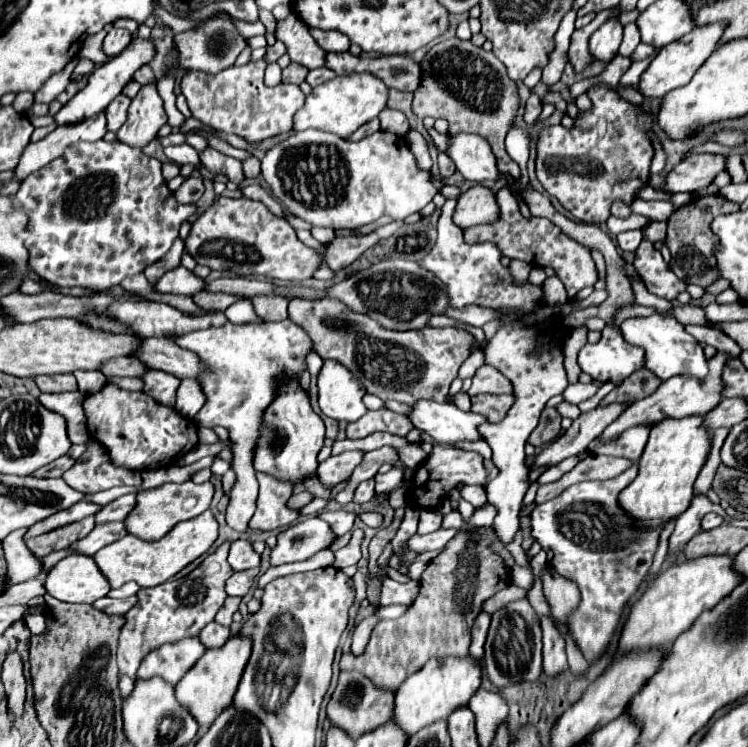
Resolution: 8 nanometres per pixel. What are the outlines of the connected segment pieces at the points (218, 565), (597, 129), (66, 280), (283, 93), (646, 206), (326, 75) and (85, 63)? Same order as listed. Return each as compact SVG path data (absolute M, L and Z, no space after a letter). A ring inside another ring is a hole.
M224 542L214 554L206 556L204 562L194 568L184 580L168 580L164 584L152 586L152 588L140 588L138 590L138 606L126 614L126 626L120 634L118 644L118 670L120 674L130 676L136 680L136 670L142 662L142 658L160 648L162 644L180 642L182 638L194 638L200 634L200 630L210 624L218 612L218 608L226 600L224 584L234 574L230 572L230 566L226 566L226 554L230 544Z
M592 88L588 92L592 100L590 112L580 112L574 126L566 130L562 124L542 128L536 142L536 178L544 186L544 190L554 196L578 222L586 224L604 224L610 216L610 202L620 198L626 204L638 196L640 188L648 182L648 168L654 156L652 142L648 132L652 130L652 116L642 112L640 106L634 106L610 88Z
M102 140L70 144L50 166L24 178L14 200L22 204L28 216L26 250L30 254L30 268L54 286L96 286L92 290L108 290L162 258L174 238L178 238L180 224L196 212L196 206L176 202L162 178L160 166L160 160L146 156L138 148L116 140Z
M262 58L258 62L248 62L246 66L232 66L228 70L218 72L218 74L202 74L202 72L184 74L180 86L182 86L182 94L186 96L186 102L188 102L192 116L198 118L200 122L212 126L218 132L236 134L236 136L244 138L248 144L256 144L256 142L262 142L266 138L280 136L280 134L288 132L292 128L292 118L294 118L296 110L302 108L302 102L306 96L294 84L278 84L272 88L266 86L264 84L264 68L266 68L266 60Z
M636 199L631 205L632 213L648 216L655 221L668 221L673 212L673 205L665 200Z
M316 68L316 70L310 70L310 72L308 72L306 82L314 88L314 86L318 86L318 84L322 84L322 82L332 80L334 76L336 76L336 74L334 74L330 68Z
M82 58L78 64L76 64L76 68L74 68L74 72L72 72L72 82L78 78L78 76L84 76L84 74L90 74L92 70L96 68L96 64L92 62L92 60L86 60L86 58Z

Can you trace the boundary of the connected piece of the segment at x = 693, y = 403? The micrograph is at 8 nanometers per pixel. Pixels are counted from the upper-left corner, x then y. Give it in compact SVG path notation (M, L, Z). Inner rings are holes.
M716 352L712 358L708 358L708 368L710 368L710 372L708 372L708 376L706 376L704 380L692 378L692 376L688 376L688 374L678 374L676 378L668 378L670 382L664 380L654 394L650 394L650 396L646 396L646 398L634 402L618 420L614 420L614 422L602 432L600 438L616 438L618 434L622 434L622 430L628 430L630 426L638 426L638 424L642 424L642 422L656 424L656 422L660 422L660 420L664 420L664 418L676 418L676 416L684 418L684 416L692 416L692 414L702 414L702 416L708 414L708 412L714 410L714 408L720 404L720 400L722 400L722 388L724 388L724 384L722 384L722 370L724 370L724 366L726 366L726 362L728 362L730 358L732 358L732 356L726 354L726 352Z

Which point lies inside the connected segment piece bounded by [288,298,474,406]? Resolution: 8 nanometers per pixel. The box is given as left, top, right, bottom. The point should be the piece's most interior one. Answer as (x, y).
(404, 366)

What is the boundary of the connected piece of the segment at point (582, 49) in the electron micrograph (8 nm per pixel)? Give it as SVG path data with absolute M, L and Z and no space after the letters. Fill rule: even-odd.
M602 10L602 12L596 14L596 18L588 26L574 30L570 50L568 50L568 58L570 58L570 64L572 64L576 74L584 72L594 62L594 56L590 54L590 48L588 48L588 40L594 34L594 30L598 30L600 22L606 22L608 16L610 16L610 10Z

